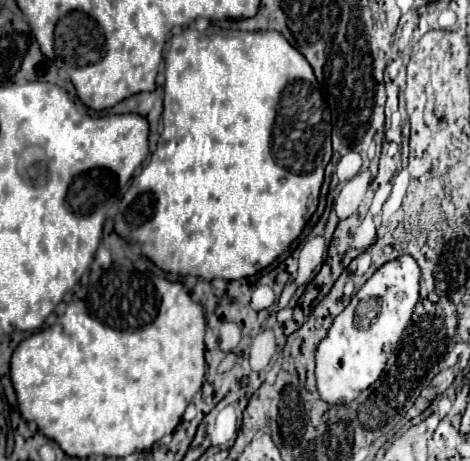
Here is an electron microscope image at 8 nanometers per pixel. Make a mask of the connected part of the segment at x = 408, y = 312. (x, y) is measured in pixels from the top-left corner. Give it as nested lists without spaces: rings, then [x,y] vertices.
[[[400,256],[378,268],[360,292],[352,296],[350,304],[334,320],[316,352],[318,394],[324,402],[332,406],[348,404],[380,378],[390,352],[396,348],[412,318],[418,302],[418,282],[420,268],[416,260]]]

